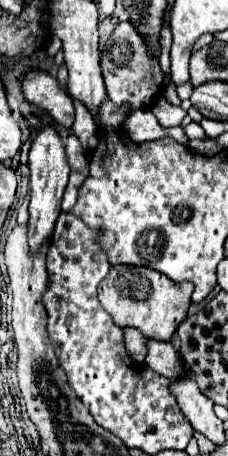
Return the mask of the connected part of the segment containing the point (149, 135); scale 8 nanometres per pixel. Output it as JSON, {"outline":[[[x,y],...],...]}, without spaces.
{"outline":[[[140,109],[140,111],[130,113],[130,117],[126,121],[126,135],[136,143],[154,141],[154,139],[162,139],[162,137],[172,137],[174,141],[178,141],[182,145],[190,143],[182,127],[168,127],[168,129],[162,127],[150,109]]]}

